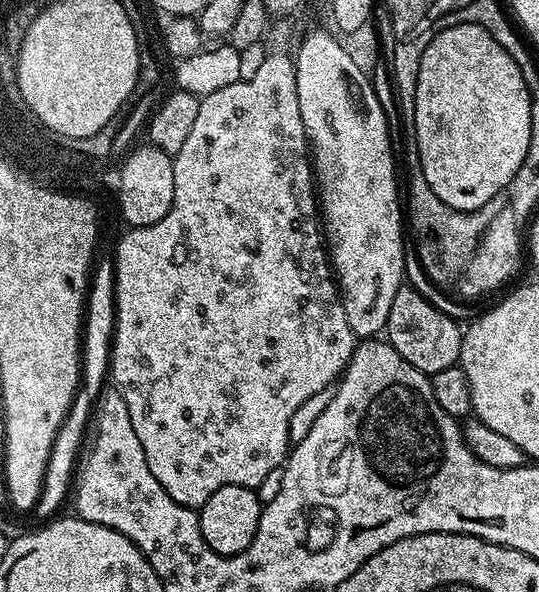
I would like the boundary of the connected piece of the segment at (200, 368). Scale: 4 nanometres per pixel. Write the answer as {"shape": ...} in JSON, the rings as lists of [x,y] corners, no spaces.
{"shape":[[[274,52],[266,56],[258,64],[258,69],[245,78],[232,82],[232,86],[224,86],[224,90],[216,90],[216,94],[208,94],[201,97],[196,110],[196,123],[192,131],[188,133],[188,139],[184,141],[184,147],[176,153],[172,159],[174,162],[174,193],[172,194],[172,206],[160,222],[143,228],[130,228],[118,240],[118,249],[112,253],[114,266],[114,302],[117,308],[117,316],[114,320],[114,335],[112,351],[109,361],[109,375],[112,377],[113,387],[128,402],[128,414],[132,418],[132,430],[136,430],[136,438],[140,438],[140,446],[144,446],[144,458],[148,458],[148,470],[152,470],[156,482],[164,486],[164,494],[172,498],[185,508],[201,510],[204,502],[220,490],[220,486],[244,486],[257,489],[272,470],[282,468],[285,465],[287,455],[292,447],[288,434],[288,422],[292,422],[292,413],[303,404],[312,394],[320,394],[320,390],[331,387],[346,371],[346,363],[352,358],[356,337],[352,326],[348,326],[348,318],[344,314],[342,297],[336,283],[336,277],[332,271],[332,265],[328,255],[327,245],[324,243],[324,228],[320,223],[320,200],[316,195],[316,177],[312,171],[312,160],[308,155],[308,141],[306,139],[306,127],[300,118],[300,98],[296,98],[296,70],[294,69],[294,56],[285,56],[282,52]]]}

